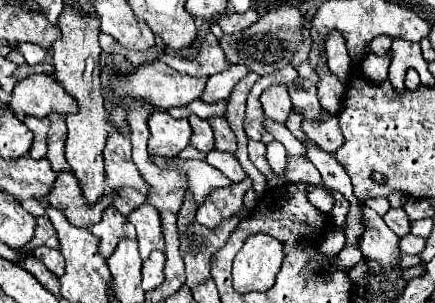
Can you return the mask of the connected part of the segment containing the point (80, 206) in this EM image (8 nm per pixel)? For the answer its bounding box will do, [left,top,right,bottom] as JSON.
[46,172,114,226]

